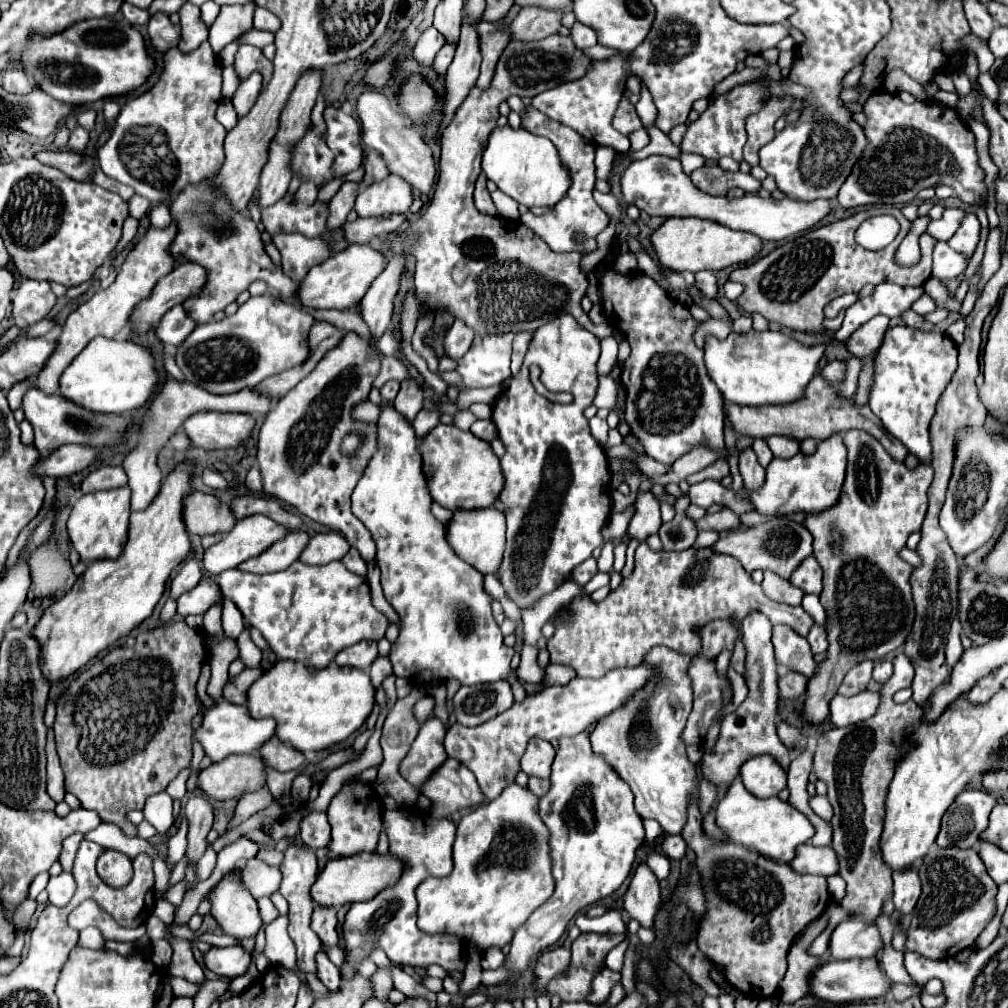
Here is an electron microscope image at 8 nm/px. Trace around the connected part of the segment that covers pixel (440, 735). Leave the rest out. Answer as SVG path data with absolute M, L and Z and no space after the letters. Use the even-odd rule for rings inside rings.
M430 716L422 724L420 734L414 740L408 756L402 760L400 774L416 788L424 780L428 780L430 774L448 758L444 750L444 734L446 726L436 716Z

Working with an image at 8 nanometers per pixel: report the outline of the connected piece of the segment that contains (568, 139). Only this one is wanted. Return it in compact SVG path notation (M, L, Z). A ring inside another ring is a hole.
M526 106L524 114L522 114L522 126L532 132L532 134L538 134L538 136L546 136L548 140L552 140L552 144L556 146L556 150L560 152L560 158L564 160L564 166L568 168L568 174L572 176L572 184L564 196L564 200L560 200L560 204L554 206L552 212L546 212L542 216L534 216L534 214L524 214L520 216L520 220L532 228L532 232L536 232L550 248L552 252L592 252L598 248L596 244L596 234L602 232L610 218L606 216L606 212L594 202L592 198L592 190L594 190L594 152L596 152L596 144L592 144L590 140L584 140L578 132L574 132L572 128L568 126L562 126L560 122L554 122L550 120L548 116L544 116L542 112L538 112L536 108L532 106ZM576 232L582 232L586 234L586 240L582 244L576 244L572 240L572 236Z

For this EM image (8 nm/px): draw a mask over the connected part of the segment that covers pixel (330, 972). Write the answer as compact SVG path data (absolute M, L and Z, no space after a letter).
M320 950L316 954L316 974L318 978L322 980L322 984L328 988L328 990L338 990L342 978L340 978L340 970L330 962L330 958L326 956L324 950Z

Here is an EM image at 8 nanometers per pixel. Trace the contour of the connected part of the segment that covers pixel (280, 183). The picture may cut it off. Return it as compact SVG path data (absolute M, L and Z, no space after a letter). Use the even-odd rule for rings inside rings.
M318 70L304 72L304 76L296 84L296 88L294 88L286 108L282 110L280 128L278 128L272 144L270 144L270 158L268 158L268 164L264 166L262 176L260 176L260 188L258 190L260 190L260 206L262 208L278 202L286 194L286 190L288 190L288 184L290 184L290 178L292 178L292 170L290 170L292 148L296 146L296 140L300 140L302 134L310 128L310 112L312 112L312 106L316 104L320 86L322 86L322 72L318 72Z

